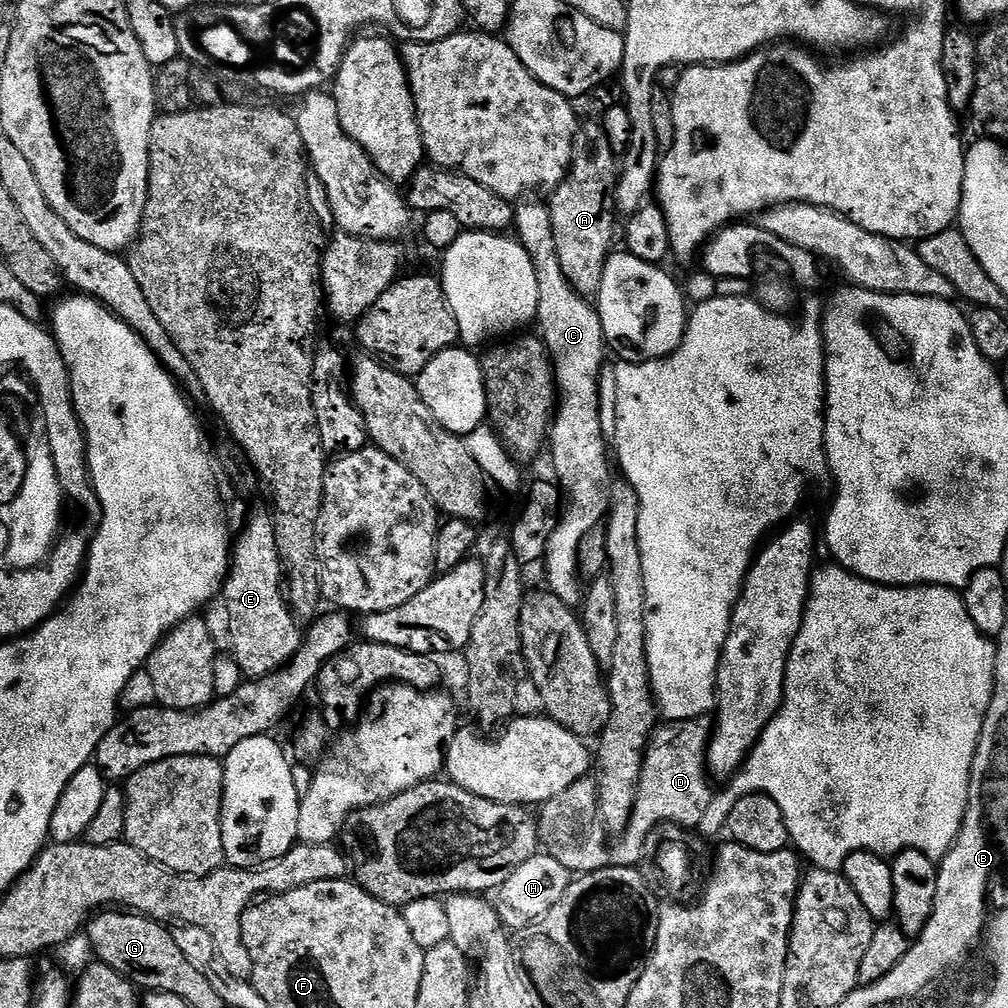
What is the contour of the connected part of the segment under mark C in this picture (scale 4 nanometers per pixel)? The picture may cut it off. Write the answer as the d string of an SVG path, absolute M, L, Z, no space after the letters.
M547 203L523 204L516 208L514 232L530 254L530 262L534 262L534 274L538 274L535 323L540 324L538 335L548 349L558 393L550 425L550 452L552 448L554 480L562 493L562 507L544 546L543 558L545 565L556 566L560 562L570 562L572 555L578 556L583 535L602 523L610 503L610 448L604 445L606 424L600 418L600 367L604 364L606 341L599 311L593 305L591 308L588 305L591 303L579 296L574 286L566 282L566 274L562 274Z

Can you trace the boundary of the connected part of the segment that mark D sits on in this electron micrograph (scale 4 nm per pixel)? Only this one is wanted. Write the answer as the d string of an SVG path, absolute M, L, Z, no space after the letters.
M701 718L698 720L669 720L667 722L661 723L652 732L652 737L648 739L648 747L644 750L644 765L640 770L640 780L638 787L638 795L636 797L635 807L632 809L632 819L628 823L628 828L626 831L626 838L632 843L632 848L616 848L611 852L598 837L595 836L596 828L598 832L598 817L596 815L596 786L591 779L583 778L571 784L566 790L562 790L560 794L554 794L554 798L550 798L546 803L539 805L538 815L535 817L536 821L536 834L538 837L538 844L541 849L550 857L558 858L558 862L562 862L562 866L566 866L569 873L572 874L583 874L585 872L596 872L599 868L607 868L609 866L615 865L618 868L630 868L639 865L639 860L643 858L644 852L644 839L651 834L652 831L659 829L661 826L665 825L676 825L679 828L685 830L695 830L698 826L698 822L702 822L702 814L706 814L706 806L710 806L712 797L714 795L714 788L708 785L708 780L710 781L710 727L708 728L709 721L707 719Z

